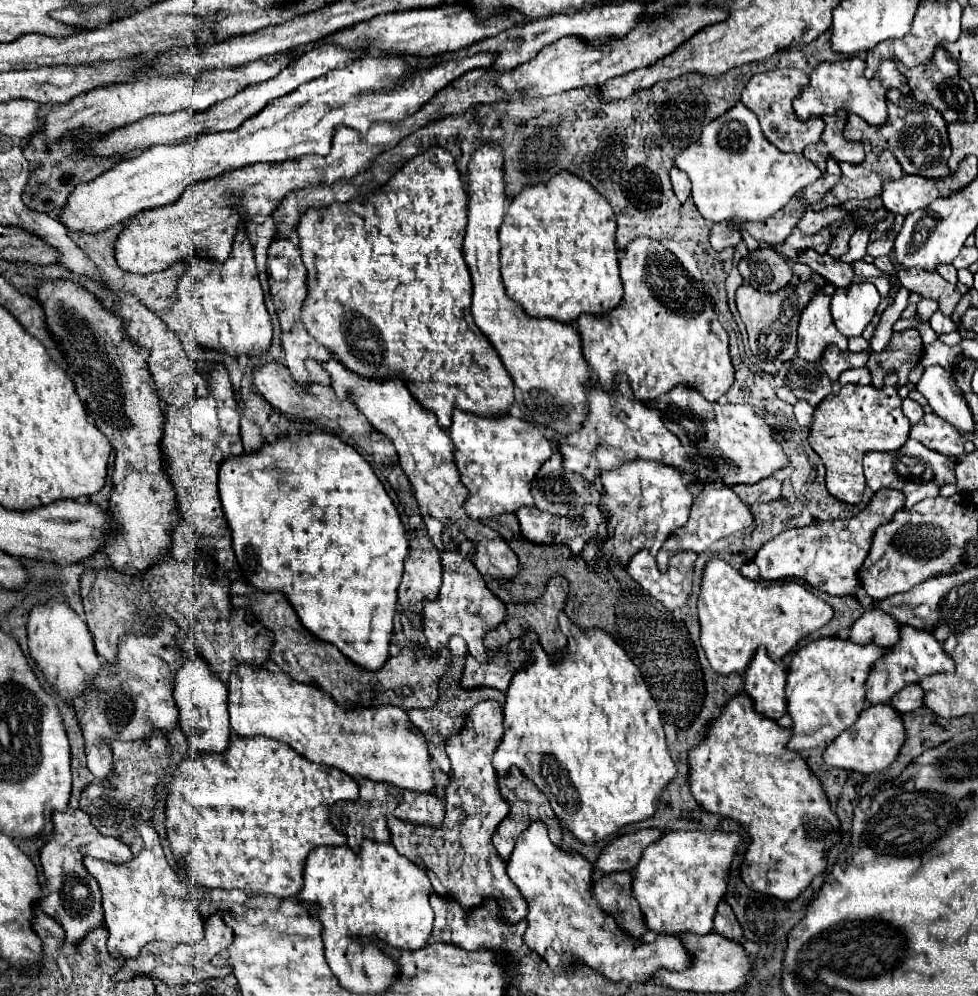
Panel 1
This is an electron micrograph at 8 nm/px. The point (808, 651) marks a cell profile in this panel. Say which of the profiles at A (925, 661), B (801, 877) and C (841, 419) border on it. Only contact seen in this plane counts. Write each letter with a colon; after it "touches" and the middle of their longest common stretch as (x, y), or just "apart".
A: touches (870, 671)
B: touches (788, 741)
C: apart

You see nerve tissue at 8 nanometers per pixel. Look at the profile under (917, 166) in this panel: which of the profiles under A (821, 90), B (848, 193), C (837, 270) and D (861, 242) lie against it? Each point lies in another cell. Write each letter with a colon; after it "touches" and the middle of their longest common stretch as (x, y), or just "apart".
A: touches (869, 122)
B: touches (890, 152)
C: apart
D: apart

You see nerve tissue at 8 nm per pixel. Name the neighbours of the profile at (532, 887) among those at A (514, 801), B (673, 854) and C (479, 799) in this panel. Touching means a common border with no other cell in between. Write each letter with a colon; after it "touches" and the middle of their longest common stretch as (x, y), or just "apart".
A: touches (527, 828)
B: touches (668, 933)
C: touches (517, 888)

